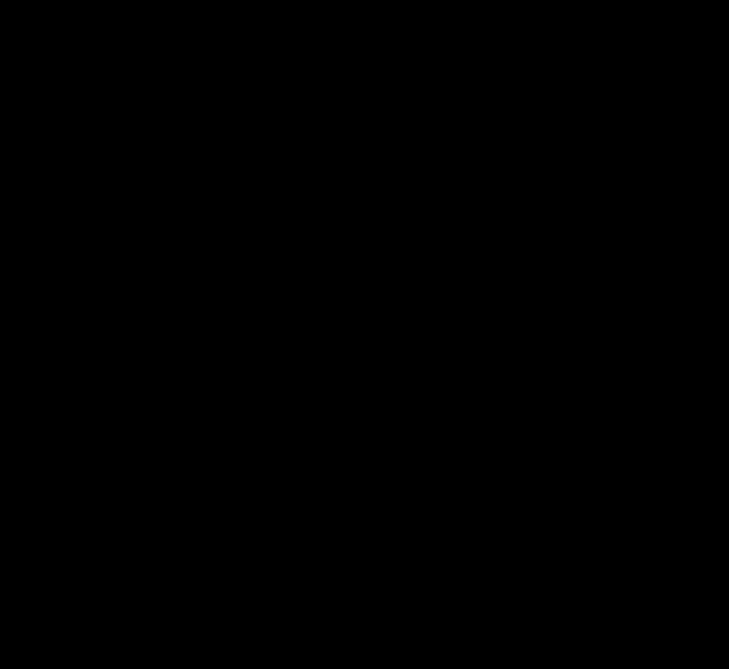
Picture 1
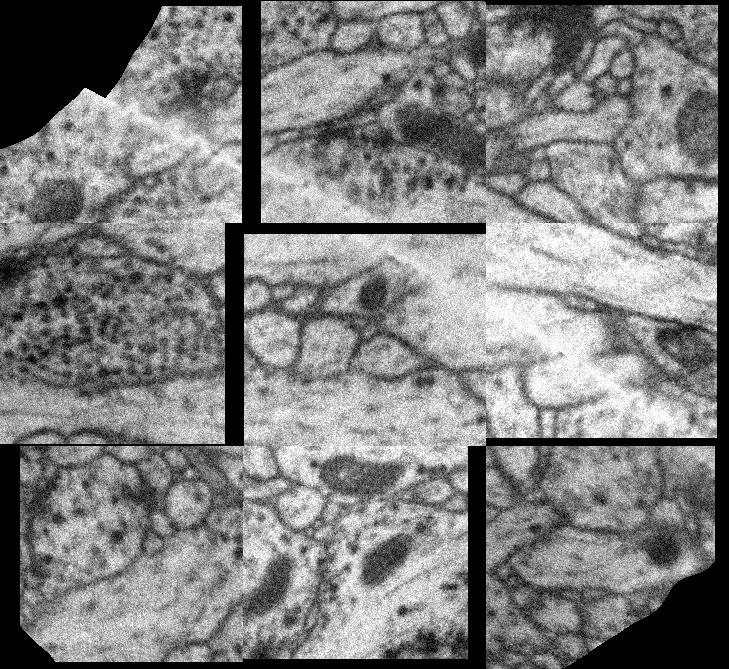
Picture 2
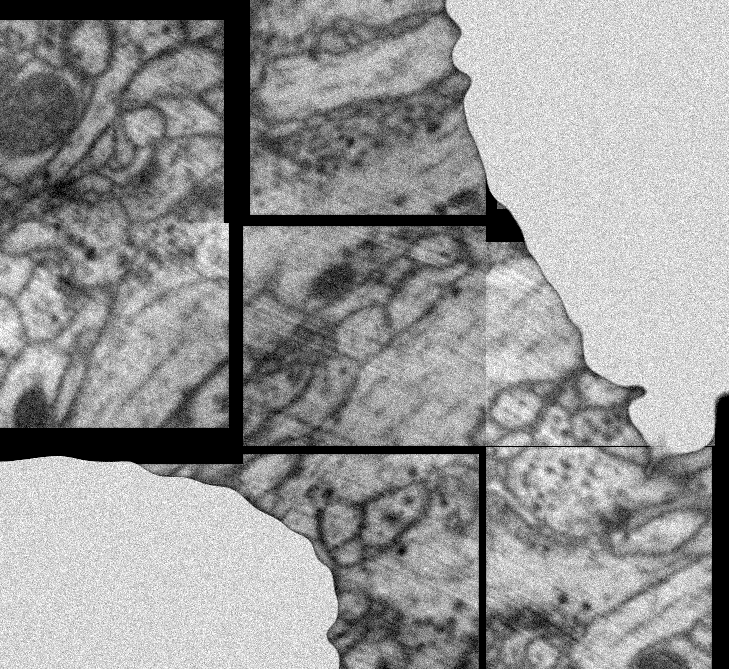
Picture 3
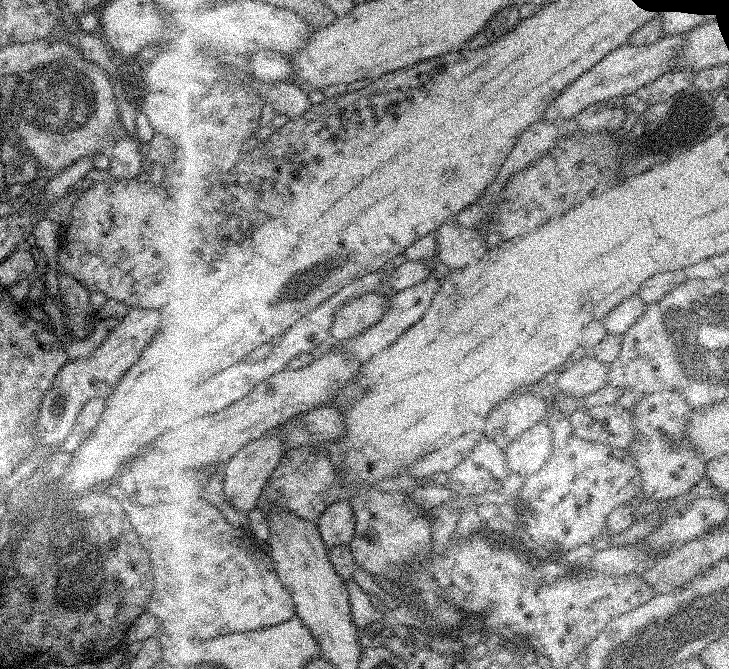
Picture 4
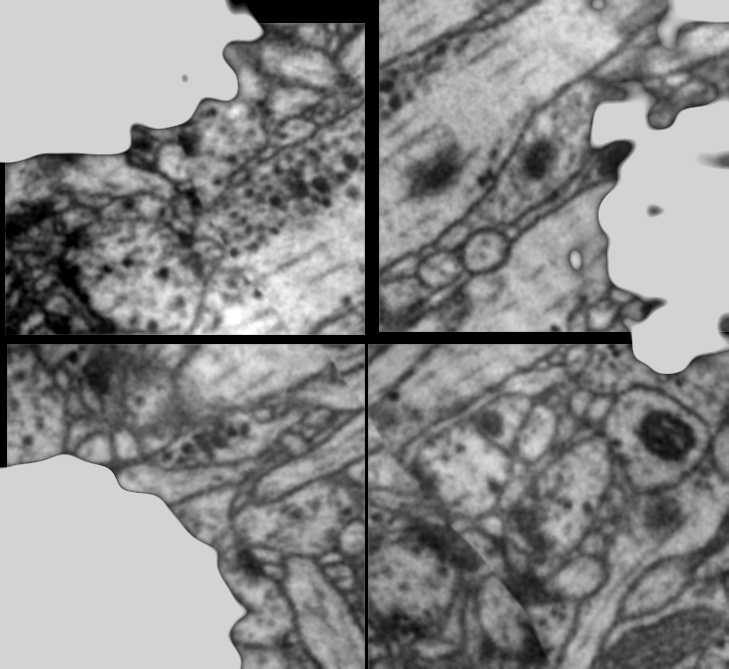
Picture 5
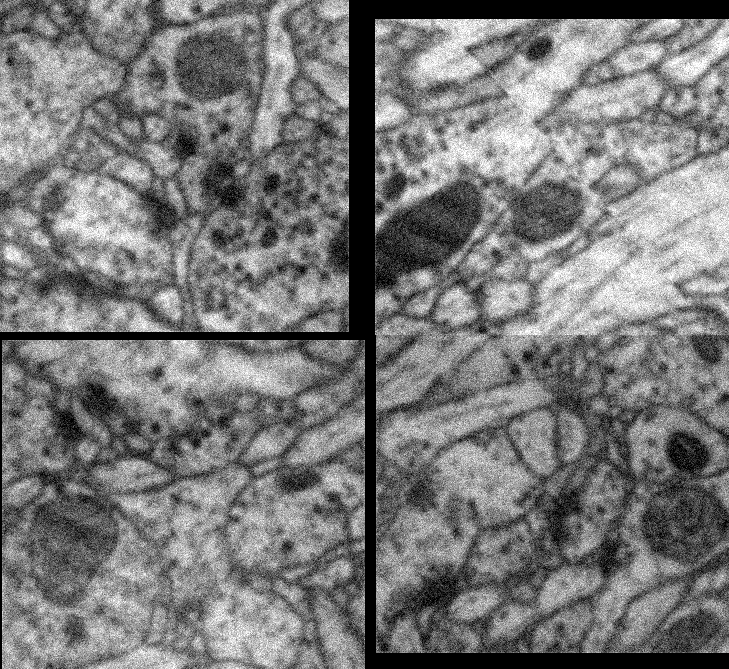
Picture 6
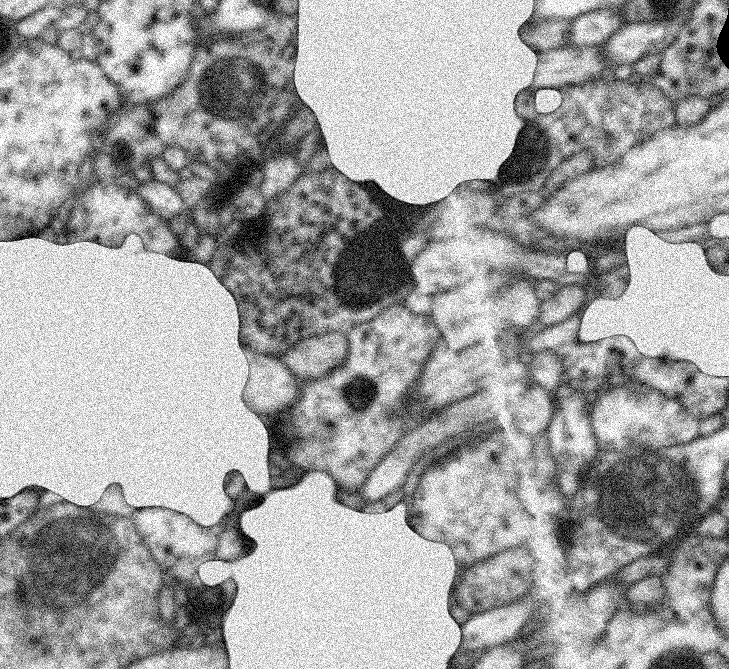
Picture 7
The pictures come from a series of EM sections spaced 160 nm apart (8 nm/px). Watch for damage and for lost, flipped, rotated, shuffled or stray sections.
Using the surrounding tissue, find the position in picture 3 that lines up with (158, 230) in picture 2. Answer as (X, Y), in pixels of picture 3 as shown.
(465, 156)

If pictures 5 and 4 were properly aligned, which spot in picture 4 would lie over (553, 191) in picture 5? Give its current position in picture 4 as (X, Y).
(548, 196)

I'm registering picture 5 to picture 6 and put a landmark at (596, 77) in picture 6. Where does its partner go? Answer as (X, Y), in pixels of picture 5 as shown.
(616, 44)

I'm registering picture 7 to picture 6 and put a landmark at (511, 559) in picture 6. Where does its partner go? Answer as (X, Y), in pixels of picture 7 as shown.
(506, 596)

